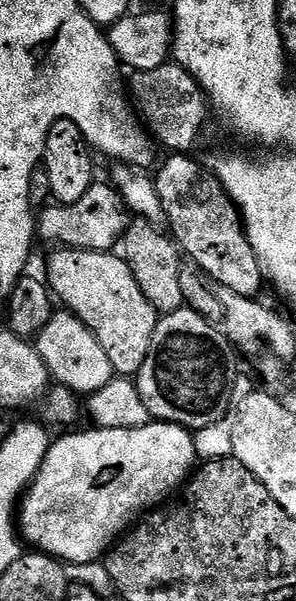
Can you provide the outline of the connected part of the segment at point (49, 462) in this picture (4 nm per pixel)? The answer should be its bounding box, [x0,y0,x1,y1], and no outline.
[17,421,197,564]

